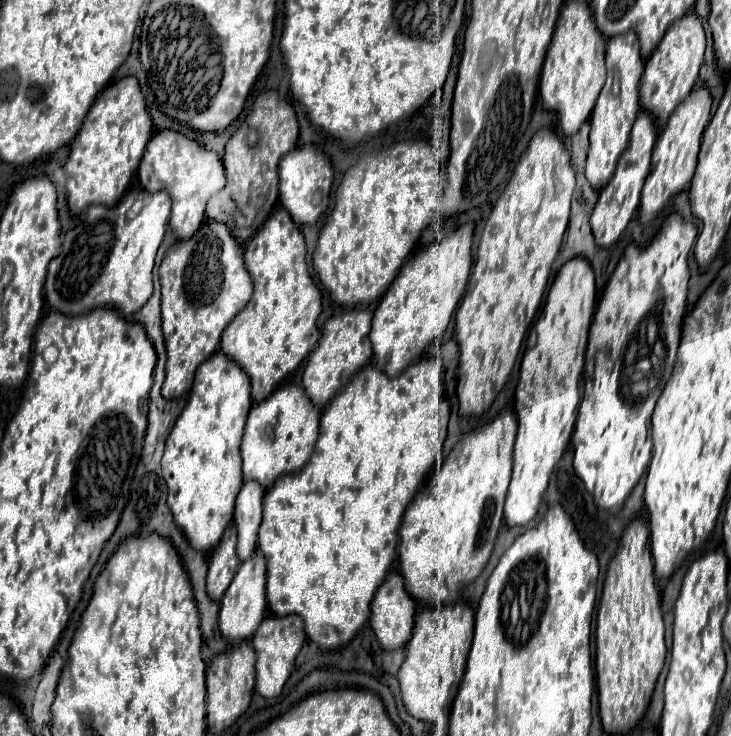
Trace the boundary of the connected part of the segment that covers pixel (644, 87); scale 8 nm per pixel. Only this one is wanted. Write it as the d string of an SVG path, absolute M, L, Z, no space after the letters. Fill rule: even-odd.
M693 12L685 14L683 18L675 20L651 58L645 64L645 72L641 76L641 86L639 86L639 96L641 96L641 106L645 112L649 112L659 128L665 128L671 112L689 96L697 82L699 68L703 64L703 54L705 54L705 30L701 24L701 18Z

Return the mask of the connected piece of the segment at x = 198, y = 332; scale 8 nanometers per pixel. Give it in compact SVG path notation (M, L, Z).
M207 220L193 238L175 242L161 268L161 310L167 366L163 396L173 400L191 392L197 368L217 350L227 324L247 306L253 294L251 276L243 264L241 244L223 228Z

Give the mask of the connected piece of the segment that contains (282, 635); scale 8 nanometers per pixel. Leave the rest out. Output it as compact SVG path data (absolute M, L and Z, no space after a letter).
M269 614L267 620L263 620L263 624L257 628L255 636L249 642L257 652L257 684L255 684L255 690L263 698L277 698L281 694L287 678L291 676L291 670L295 666L295 658L297 658L297 654L299 654L299 650L305 642L303 620L295 614L289 614L289 616L283 616L283 618Z

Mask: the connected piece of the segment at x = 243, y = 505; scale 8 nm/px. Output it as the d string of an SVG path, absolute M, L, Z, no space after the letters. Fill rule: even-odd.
M251 480L243 484L237 496L235 526L239 532L239 542L237 542L239 562L247 560L257 550L257 530L261 524L263 496L265 496L265 490L259 488L259 484L251 484Z

